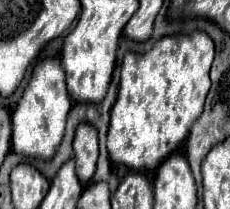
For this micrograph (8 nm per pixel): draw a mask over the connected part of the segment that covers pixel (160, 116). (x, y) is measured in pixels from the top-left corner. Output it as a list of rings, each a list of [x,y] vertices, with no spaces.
[[[194,32],[190,36],[166,36],[160,38],[154,48],[146,54],[124,56],[122,80],[118,90],[118,100],[110,114],[108,128],[108,154],[114,164],[124,164],[130,170],[156,170],[168,154],[174,154],[186,140],[192,124],[204,110],[204,100],[210,90],[210,66],[214,60],[214,42],[204,32]]]

